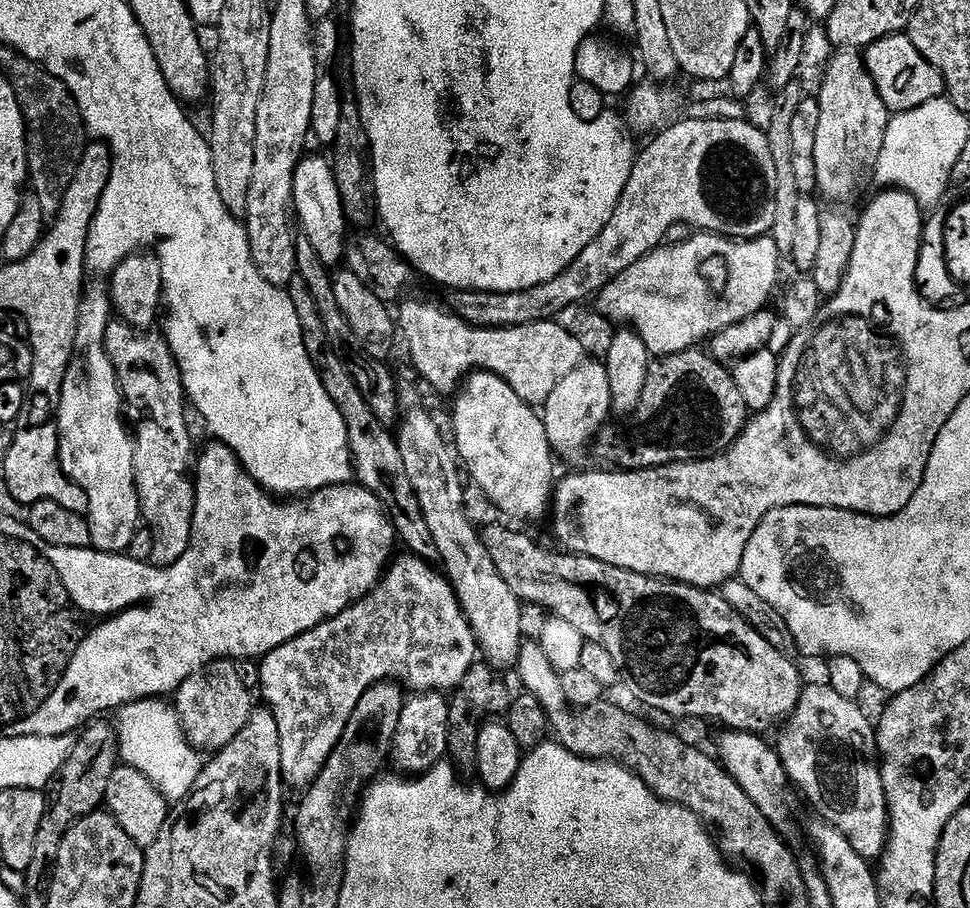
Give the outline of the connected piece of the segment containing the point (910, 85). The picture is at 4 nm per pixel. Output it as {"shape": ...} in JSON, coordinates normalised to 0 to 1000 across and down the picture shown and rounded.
{"shape":[[[934,37],[909,41],[893,53],[890,63],[897,86],[901,86],[901,95],[916,124],[937,123],[974,105],[971,81],[963,73],[959,73],[955,64],[951,64],[951,59]]]}

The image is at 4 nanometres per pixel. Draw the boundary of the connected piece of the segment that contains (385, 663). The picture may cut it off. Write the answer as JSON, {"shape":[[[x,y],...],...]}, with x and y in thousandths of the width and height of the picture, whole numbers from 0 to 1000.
{"shape":[[[409,611],[401,620],[378,656],[347,678],[331,684],[318,696],[287,711],[267,728],[266,762],[272,765],[271,774],[282,786],[282,795],[287,795],[287,813],[291,822],[289,854],[298,869],[316,870],[330,856],[331,848],[357,804],[357,795],[361,795],[361,786],[365,786],[365,778],[369,778],[369,769],[373,769],[381,756],[393,749],[402,749],[411,751],[418,759],[426,758],[424,761],[429,764],[462,764],[472,757],[488,731],[492,730],[491,699],[478,678],[461,633],[434,612],[415,611]]]}

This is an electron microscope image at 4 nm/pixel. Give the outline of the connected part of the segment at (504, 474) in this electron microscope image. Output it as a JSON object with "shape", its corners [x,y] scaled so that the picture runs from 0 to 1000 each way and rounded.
{"shape":[[[488,410],[468,439],[465,483],[477,519],[487,523],[513,563],[532,573],[562,572],[571,541],[571,499],[558,455],[534,438],[522,420],[504,410]]]}

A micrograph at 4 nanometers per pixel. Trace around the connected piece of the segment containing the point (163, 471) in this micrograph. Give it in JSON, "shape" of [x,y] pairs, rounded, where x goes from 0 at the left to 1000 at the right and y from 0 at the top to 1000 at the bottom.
{"shape":[[[118,350],[109,361],[109,385],[118,399],[124,422],[124,435],[131,453],[140,457],[138,467],[138,522],[144,550],[147,576],[157,583],[156,620],[162,626],[174,626],[196,601],[202,531],[200,528],[200,493],[194,458],[190,455],[192,437],[186,404],[168,369],[157,363],[136,361]]]}

